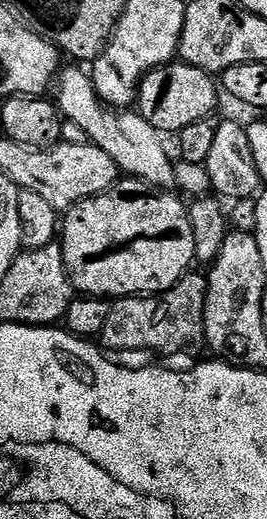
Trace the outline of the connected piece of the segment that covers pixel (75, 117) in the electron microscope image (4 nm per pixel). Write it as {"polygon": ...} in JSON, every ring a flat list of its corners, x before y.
{"polygon":[[64,66,57,76,57,90,53,99,59,114,66,121,77,125,84,131,86,138,96,147,105,149,109,157,124,176,136,179,159,179,159,175,167,175,167,166,173,163,172,156,163,148,164,136,139,113,131,109,109,109,107,104,99,100,95,86,91,84,91,76,82,66]]}

